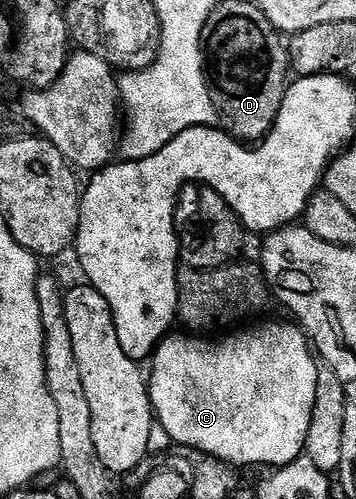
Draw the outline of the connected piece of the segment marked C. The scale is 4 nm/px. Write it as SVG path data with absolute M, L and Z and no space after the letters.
M297 324L294 325L258 325L246 327L243 333L235 337L226 337L223 341L218 339L203 339L198 335L187 335L185 332L175 332L162 338L157 349L152 354L154 370L148 373L148 388L150 390L150 406L154 409L157 424L168 431L171 442L187 445L190 449L199 449L199 454L207 457L218 457L229 465L243 467L242 465L270 465L269 467L281 467L290 465L303 456L306 440L308 439L308 427L312 423L312 407L316 403L316 379L318 378L319 362L312 352L312 346L303 330Z

